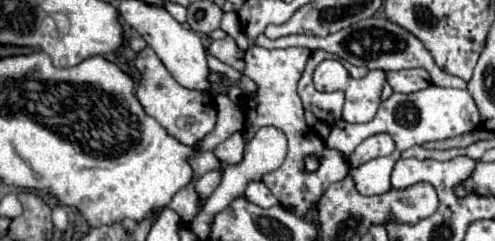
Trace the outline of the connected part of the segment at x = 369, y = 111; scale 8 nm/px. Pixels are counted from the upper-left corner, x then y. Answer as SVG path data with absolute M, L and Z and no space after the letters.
M371 70L365 78L353 80L345 90L343 120L345 122L373 120L381 102L383 84L385 84L385 72L375 72L375 70Z

